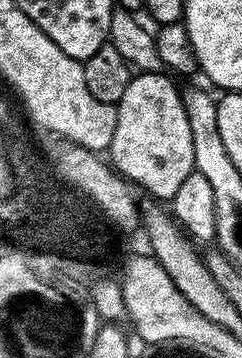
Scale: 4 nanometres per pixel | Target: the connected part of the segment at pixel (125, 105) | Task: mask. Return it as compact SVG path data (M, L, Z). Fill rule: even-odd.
M157 72L134 75L127 90L123 90L123 98L115 105L115 138L111 138L107 156L112 167L126 181L132 182L138 189L146 188L151 195L169 202L175 190L179 190L180 184L194 172L195 150L191 150L191 125L187 123L181 92L168 75Z

